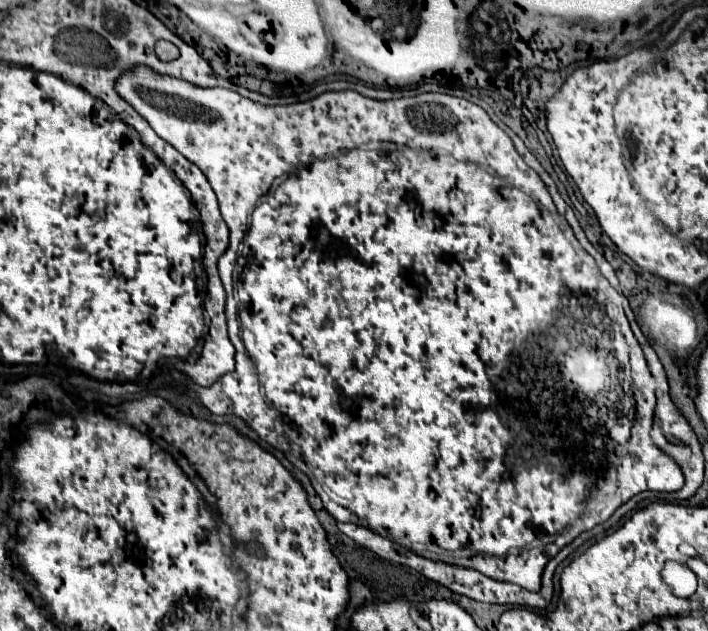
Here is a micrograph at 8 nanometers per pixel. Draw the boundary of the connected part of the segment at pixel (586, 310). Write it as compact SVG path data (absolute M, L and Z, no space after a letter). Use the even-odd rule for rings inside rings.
M136 67L134 71L124 73L116 83L116 91L144 119L148 119L150 127L164 141L168 141L188 161L192 161L204 171L220 203L222 217L230 227L230 247L218 260L218 272L226 292L225 313L229 339L236 349L235 370L234 373L218 379L212 387L194 385L192 389L198 393L204 407L208 407L214 415L234 413L236 417L244 419L262 441L280 449L294 467L298 467L310 477L326 511L336 521L368 527L370 531L390 539L396 545L412 549L422 557L470 567L482 571L486 577L492 577L496 581L506 581L520 585L528 591L538 591L546 563L556 557L556 553L564 545L574 541L580 533L590 531L598 523L606 521L622 503L642 491L672 493L682 489L684 477L680 467L670 457L666 457L650 437L656 405L656 383L648 371L644 353L630 331L630 324L622 307L622 295L600 275L594 259L580 245L564 216L558 213L540 176L534 175L534 171L530 171L530 167L522 163L522 157L514 149L510 137L488 117L482 107L466 99L442 93L424 93L410 99L394 101L374 101L362 97L356 91L330 91L306 103L264 107L240 97L234 91L220 87L194 87L190 83L184 83L182 79L158 75L148 67ZM256 209L260 211L258 229L252 229L252 217ZM233 279L236 279L238 301L234 298ZM624 357L630 357L628 363L632 383L620 383L622 365L616 363L624 363ZM580 363L590 363L590 369L586 371L586 375L590 375L590 383L574 383L586 379L582 377ZM306 413L308 429L304 427L302 433L308 433L308 437L300 435L298 439L292 439L292 421L306 421Z

